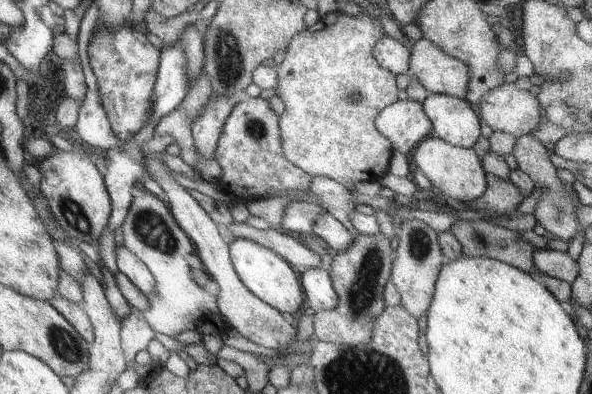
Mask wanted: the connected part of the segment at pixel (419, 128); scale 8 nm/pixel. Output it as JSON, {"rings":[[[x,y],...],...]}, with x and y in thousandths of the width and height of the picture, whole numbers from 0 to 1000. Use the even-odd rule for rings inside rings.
{"rings":[[[688,249],[647,277],[633,322],[660,355],[666,383],[689,391],[728,332],[728,299],[715,282],[715,259]]]}

